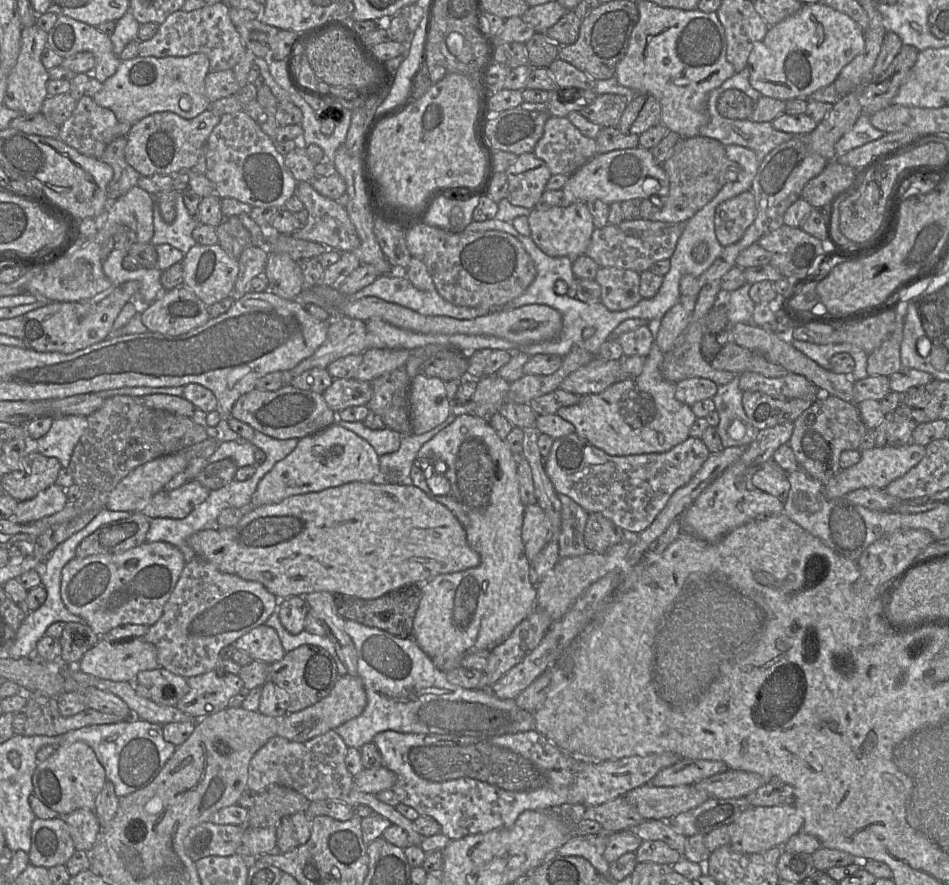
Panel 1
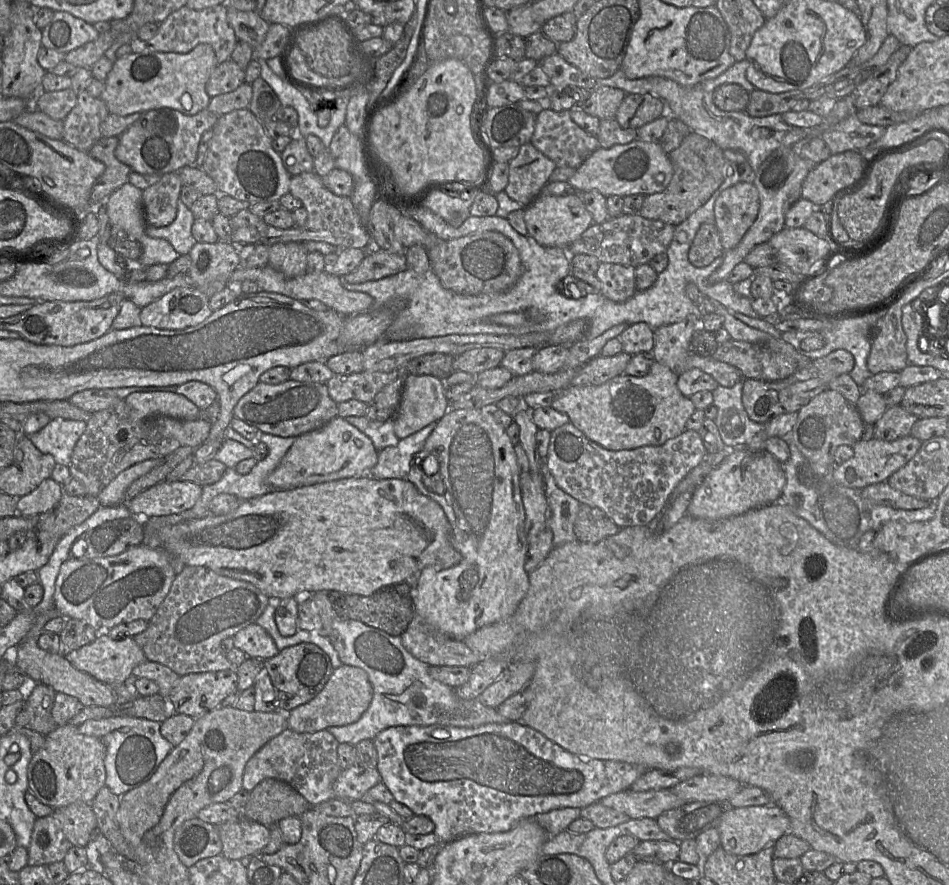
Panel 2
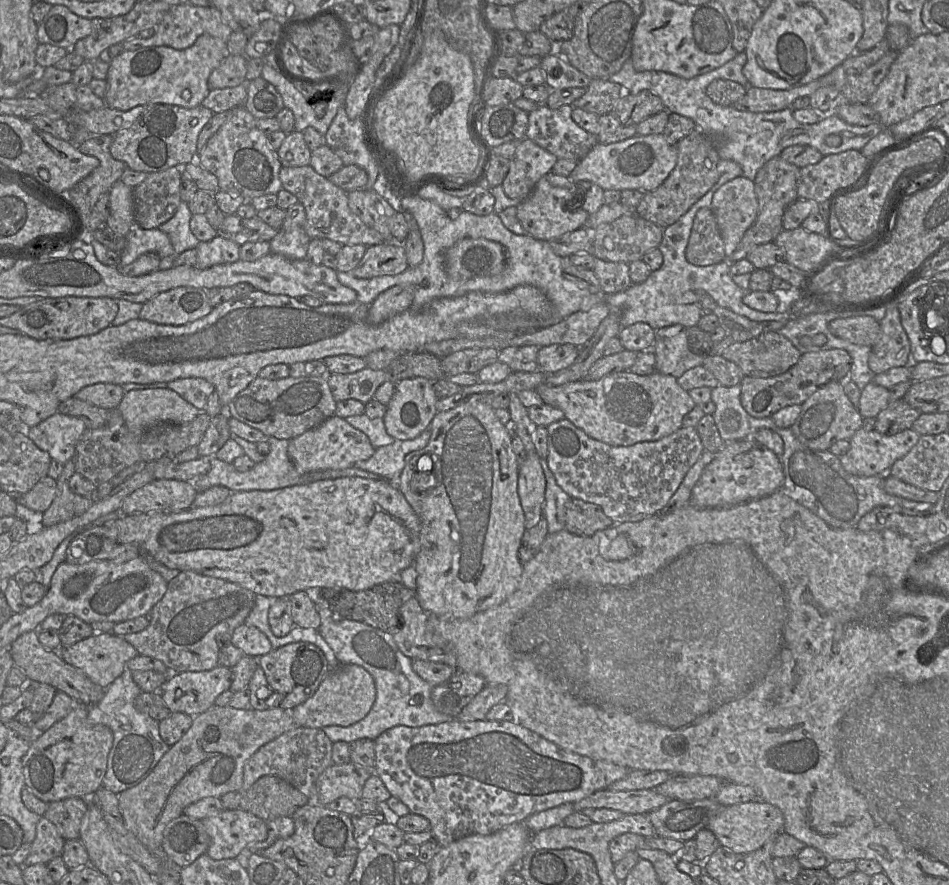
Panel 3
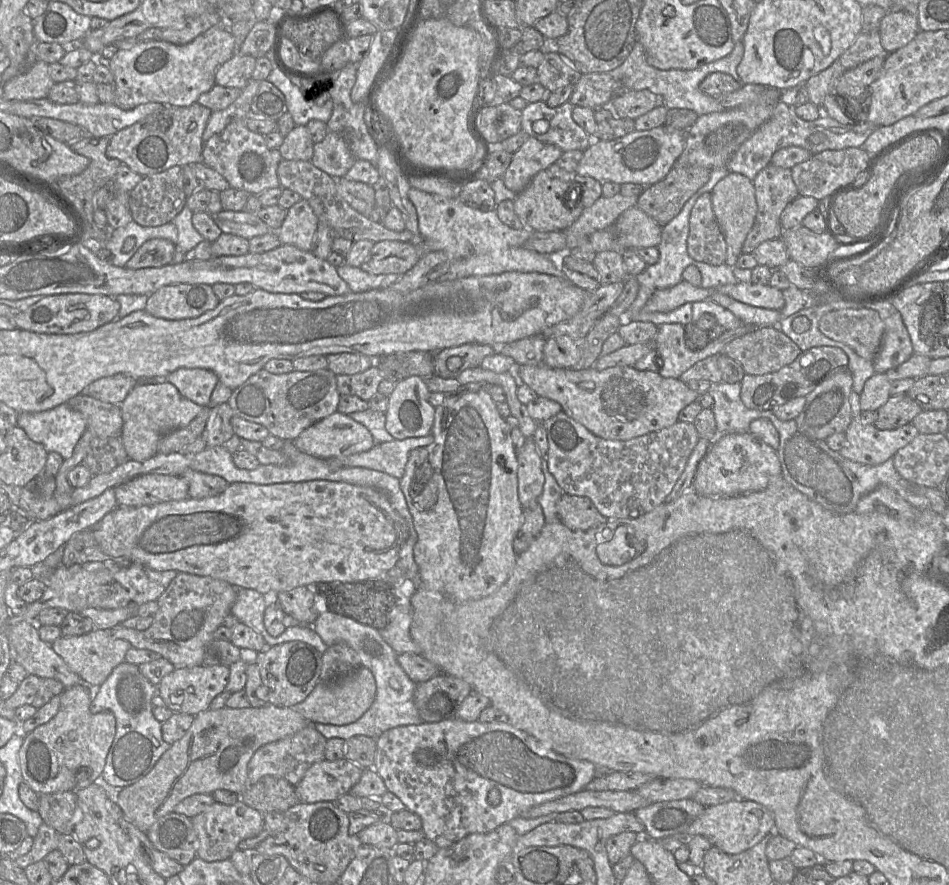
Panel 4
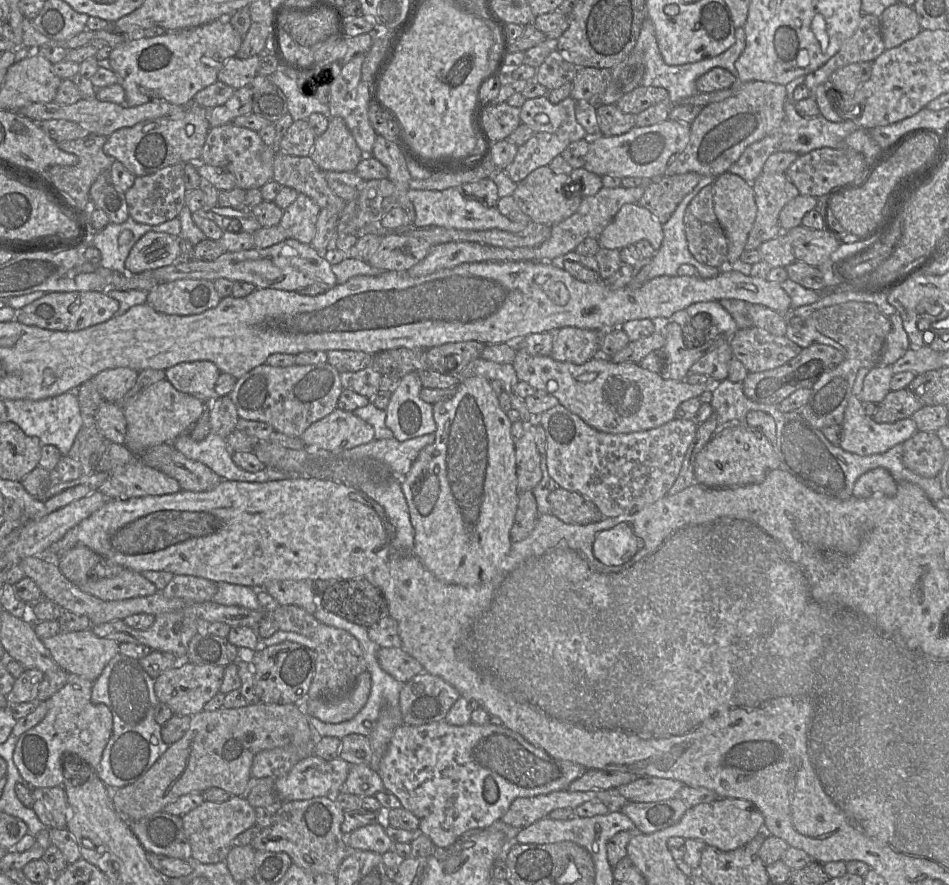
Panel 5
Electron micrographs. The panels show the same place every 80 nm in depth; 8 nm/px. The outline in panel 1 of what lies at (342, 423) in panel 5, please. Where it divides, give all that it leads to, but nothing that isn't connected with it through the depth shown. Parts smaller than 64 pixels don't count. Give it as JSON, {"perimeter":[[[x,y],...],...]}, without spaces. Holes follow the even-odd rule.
{"perimeter":[[[332,424],[298,440],[295,449],[259,481],[248,508],[277,504],[301,494],[320,492],[350,482],[374,482],[380,479],[379,456],[373,447],[354,432]]]}

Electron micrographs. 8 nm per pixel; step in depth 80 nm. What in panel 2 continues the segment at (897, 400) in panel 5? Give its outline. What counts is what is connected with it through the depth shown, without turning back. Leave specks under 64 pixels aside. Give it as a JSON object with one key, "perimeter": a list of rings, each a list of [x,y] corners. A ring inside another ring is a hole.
{"perimeter":[[[901,405],[888,407],[874,424],[874,437],[893,441],[910,435],[911,428],[917,419]]]}

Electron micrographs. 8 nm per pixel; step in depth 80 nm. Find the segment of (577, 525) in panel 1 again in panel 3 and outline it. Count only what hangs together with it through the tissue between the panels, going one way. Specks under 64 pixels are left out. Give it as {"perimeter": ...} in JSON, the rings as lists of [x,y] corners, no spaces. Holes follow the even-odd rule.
{"perimeter":[[[546,457],[540,458],[540,464],[546,479],[543,517],[547,521],[548,532],[555,533],[566,529],[566,505],[571,497],[558,485]]]}

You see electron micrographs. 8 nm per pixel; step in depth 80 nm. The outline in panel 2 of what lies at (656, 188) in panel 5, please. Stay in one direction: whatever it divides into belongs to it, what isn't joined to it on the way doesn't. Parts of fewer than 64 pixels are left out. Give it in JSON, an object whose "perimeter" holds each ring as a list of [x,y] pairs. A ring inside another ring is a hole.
{"perimeter":[[[690,132],[681,144],[668,154],[673,166],[672,178],[665,190],[646,195],[639,215],[676,226],[704,205],[724,179],[724,151],[711,140]]]}

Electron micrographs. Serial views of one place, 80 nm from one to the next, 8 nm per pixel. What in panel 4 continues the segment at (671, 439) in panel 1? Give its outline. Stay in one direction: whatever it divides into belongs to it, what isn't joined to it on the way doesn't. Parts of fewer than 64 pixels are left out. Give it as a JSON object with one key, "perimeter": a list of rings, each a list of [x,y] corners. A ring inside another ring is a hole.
{"perimeter":[[[541,363],[517,366],[515,375],[538,396],[559,403],[569,417],[607,440],[627,441],[669,427],[678,421],[683,408],[700,397],[679,378],[665,378],[659,372],[641,371],[634,366],[599,371],[594,367],[552,368]]]}

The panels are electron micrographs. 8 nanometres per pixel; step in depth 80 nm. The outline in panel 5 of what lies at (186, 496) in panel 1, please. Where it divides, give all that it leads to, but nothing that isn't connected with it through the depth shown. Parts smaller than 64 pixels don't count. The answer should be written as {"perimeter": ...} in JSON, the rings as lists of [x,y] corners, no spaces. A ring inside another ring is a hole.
{"perimeter":[[[114,442],[106,443],[106,450],[112,463],[109,478],[99,487],[98,492],[109,499],[126,500],[135,497],[161,496],[174,494],[181,490],[179,482],[163,472],[146,466],[138,456],[125,446]]]}

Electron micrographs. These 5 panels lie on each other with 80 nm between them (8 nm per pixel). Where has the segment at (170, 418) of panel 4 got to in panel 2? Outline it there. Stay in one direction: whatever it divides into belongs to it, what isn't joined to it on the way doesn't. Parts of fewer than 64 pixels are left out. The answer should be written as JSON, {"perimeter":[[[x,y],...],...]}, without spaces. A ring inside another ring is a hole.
{"perimeter":[[[134,392],[124,400],[143,418],[168,416],[191,421],[198,419],[201,411],[192,401],[176,392]]]}

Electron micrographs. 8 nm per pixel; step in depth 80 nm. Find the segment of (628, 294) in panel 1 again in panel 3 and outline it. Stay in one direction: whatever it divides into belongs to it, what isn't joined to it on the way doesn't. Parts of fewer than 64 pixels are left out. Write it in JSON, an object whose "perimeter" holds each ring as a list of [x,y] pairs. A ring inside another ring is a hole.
{"perimeter":[[[596,258],[594,273],[599,279],[600,290],[605,294],[625,291],[633,284],[629,274],[629,265],[624,262]]]}

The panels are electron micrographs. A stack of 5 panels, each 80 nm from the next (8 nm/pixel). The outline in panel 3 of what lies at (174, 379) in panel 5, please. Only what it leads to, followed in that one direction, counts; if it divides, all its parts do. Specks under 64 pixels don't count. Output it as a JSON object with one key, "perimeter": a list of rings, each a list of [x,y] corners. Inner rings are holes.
{"perimeter":[[[183,378],[147,386],[152,386],[152,388],[170,388],[198,408],[200,412],[205,411],[208,399],[215,391],[215,386],[203,378]]]}

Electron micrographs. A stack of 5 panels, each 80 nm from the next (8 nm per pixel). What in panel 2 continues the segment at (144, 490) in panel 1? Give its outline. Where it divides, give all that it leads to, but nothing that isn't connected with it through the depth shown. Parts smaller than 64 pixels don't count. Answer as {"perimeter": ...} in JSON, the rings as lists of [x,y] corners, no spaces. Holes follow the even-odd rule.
{"perimeter":[[[150,459],[137,463],[119,473],[97,496],[104,507],[112,507],[124,503],[128,487],[133,481],[145,475],[160,464],[162,459]]]}

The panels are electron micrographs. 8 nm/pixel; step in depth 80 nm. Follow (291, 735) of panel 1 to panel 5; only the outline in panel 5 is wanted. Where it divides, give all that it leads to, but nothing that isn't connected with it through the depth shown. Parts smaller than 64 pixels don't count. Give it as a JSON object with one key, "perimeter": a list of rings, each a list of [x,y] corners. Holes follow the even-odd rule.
{"perimeter":[[[368,671],[360,674],[349,691],[333,698],[306,699],[301,708],[309,717],[315,717],[325,723],[341,723],[353,719],[366,705],[371,691],[371,675]]]}

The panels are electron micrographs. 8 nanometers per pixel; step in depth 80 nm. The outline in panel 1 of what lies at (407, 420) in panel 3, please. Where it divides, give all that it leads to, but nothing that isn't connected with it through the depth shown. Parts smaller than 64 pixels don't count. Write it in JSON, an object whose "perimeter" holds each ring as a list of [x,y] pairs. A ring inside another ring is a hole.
{"perimeter":[[[421,374],[411,379],[410,393],[411,433],[426,433],[443,423],[453,409],[447,398],[446,383]]]}

